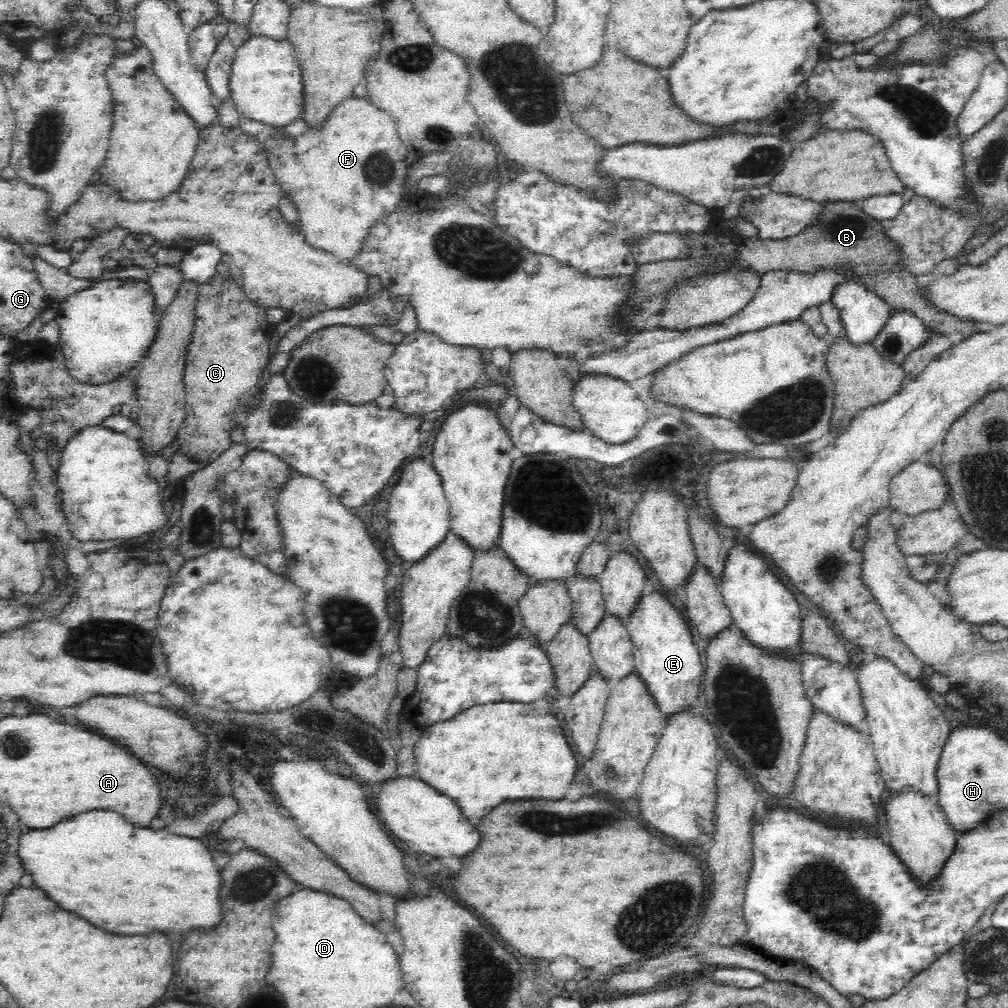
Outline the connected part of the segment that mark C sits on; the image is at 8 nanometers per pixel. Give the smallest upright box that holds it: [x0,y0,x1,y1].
[177,272,275,464]

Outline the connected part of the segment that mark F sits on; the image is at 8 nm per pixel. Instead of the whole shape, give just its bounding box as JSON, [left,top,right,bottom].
[256,98,408,262]

